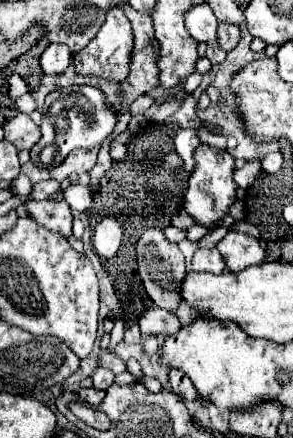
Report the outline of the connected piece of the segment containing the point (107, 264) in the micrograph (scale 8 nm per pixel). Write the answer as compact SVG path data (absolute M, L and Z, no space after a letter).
M130 233L122 239L120 251L112 259L102 259L102 265L106 273L112 279L116 297L122 305L122 315L126 327L136 325L136 319L150 307L154 301L146 293L146 287L142 283L142 277L138 273L138 255L136 255L136 243L144 233Z

